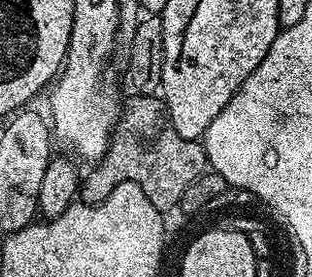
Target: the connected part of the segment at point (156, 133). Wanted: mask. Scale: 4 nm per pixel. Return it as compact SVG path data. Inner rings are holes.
M131 94L131 99L121 104L110 144L102 158L93 164L90 172L80 179L81 202L91 205L102 203L121 182L135 182L144 189L152 205L169 213L182 202L184 193L201 175L207 174L208 160L205 146L199 140L185 139L176 133L166 104L157 94Z

